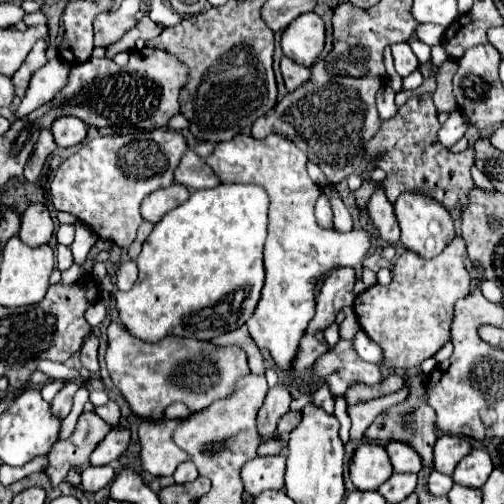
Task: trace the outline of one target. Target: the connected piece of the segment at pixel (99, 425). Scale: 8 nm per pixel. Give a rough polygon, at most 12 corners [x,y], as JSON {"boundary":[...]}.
{"boundary":[[95,412],[79,416],[73,436],[53,444],[45,468],[53,486],[89,454],[111,426]]}

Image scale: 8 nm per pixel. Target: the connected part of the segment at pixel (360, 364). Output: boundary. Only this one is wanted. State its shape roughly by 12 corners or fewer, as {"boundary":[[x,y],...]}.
{"boundary":[[339,340],[313,364],[313,386],[335,398],[353,382],[377,384],[379,366],[361,360]]}

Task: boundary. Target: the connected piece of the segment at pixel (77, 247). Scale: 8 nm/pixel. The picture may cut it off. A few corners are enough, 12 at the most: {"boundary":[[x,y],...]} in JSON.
{"boundary":[[75,224],[75,242],[71,244],[75,264],[83,266],[97,236]]}

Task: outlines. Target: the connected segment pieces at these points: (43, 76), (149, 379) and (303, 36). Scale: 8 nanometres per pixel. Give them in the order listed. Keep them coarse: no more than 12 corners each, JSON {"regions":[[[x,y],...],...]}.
{"regions":[[[53,58],[31,76],[13,112],[23,118],[53,100],[65,86],[71,64]],[[107,326],[107,370],[137,416],[191,412],[249,374],[239,346],[143,342]],[[315,12],[297,16],[281,36],[287,58],[313,66],[325,46]]]}

